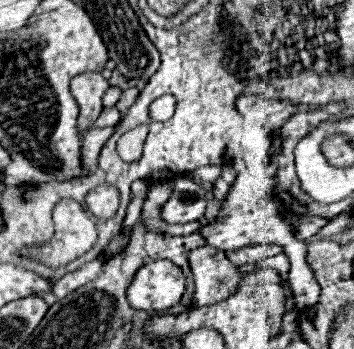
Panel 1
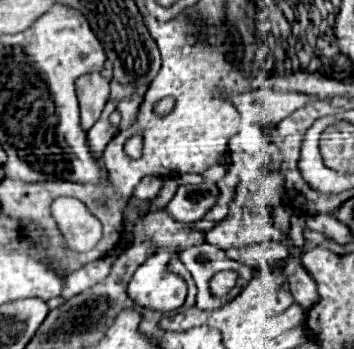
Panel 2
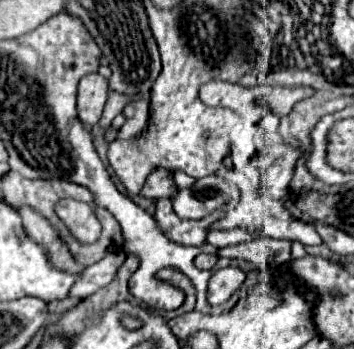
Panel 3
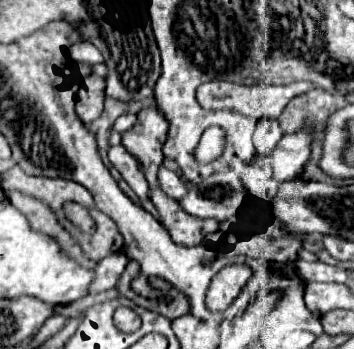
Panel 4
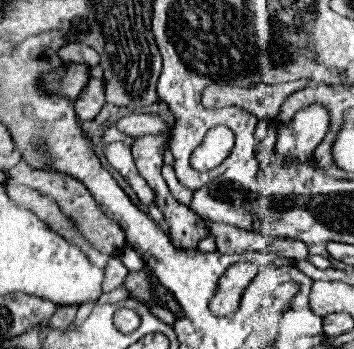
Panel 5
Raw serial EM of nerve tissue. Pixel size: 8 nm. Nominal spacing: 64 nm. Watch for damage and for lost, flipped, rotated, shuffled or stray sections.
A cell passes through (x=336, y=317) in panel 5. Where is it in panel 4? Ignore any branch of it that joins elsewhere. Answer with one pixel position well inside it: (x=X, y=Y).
(x=337, y=322)

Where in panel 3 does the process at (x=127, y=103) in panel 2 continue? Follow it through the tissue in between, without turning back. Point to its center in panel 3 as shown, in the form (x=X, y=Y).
(x=139, y=115)

